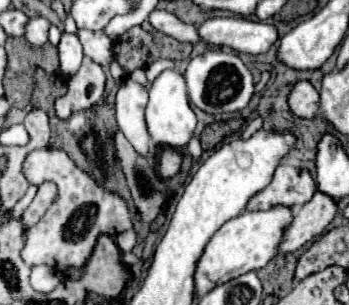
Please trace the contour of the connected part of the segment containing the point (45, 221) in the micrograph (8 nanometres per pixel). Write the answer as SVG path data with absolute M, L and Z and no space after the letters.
M56 148L34 150L24 160L24 174L28 174L32 184L42 184L44 180L52 180L58 186L58 194L46 214L28 228L28 240L22 248L22 260L28 266L48 264L56 270L66 268L80 268L90 258L94 244L100 234L116 236L128 228L132 228L132 218L126 206L126 200L102 188L88 172L76 166L76 162L64 152Z

